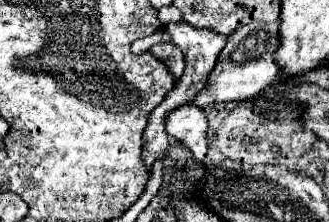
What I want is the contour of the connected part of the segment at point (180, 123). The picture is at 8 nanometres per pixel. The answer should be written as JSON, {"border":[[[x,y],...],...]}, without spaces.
{"border":[[[185,104],[185,108],[177,108],[177,112],[169,114],[167,120],[169,136],[185,144],[193,152],[193,160],[197,164],[211,166],[211,158],[207,154],[207,130],[209,122],[199,106]]]}

